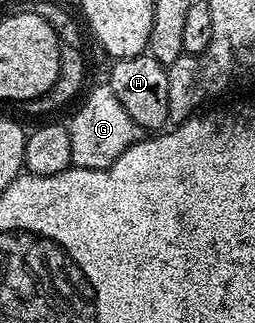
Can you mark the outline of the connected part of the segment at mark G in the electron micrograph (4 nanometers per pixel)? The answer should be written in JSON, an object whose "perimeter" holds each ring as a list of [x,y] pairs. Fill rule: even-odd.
{"perimeter":[[[109,84],[98,85],[86,97],[86,102],[74,113],[74,118],[68,121],[70,138],[72,139],[71,166],[80,169],[107,169],[128,147],[143,140],[144,131],[124,111],[120,99],[110,89]]]}

